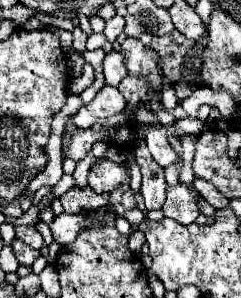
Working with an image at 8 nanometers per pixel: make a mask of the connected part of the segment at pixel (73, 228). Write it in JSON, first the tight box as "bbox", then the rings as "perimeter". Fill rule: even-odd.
{"bbox":[49,213,93,245],"perimeter":[[[61,213],[53,219],[53,223],[49,225],[53,231],[53,237],[59,245],[67,245],[73,243],[73,239],[79,235],[81,229],[91,227],[93,221],[85,215],[69,215],[69,213]]]}

